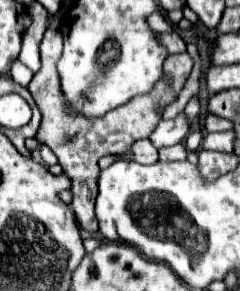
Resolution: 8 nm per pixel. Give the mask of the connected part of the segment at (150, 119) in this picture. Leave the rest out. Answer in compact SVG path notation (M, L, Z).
M47 29L41 41L41 69L33 75L27 89L31 91L43 119L41 127L37 131L37 141L45 143L59 159L59 165L63 167L63 173L71 179L71 193L73 193L73 213L79 221L79 225L89 231L97 233L97 215L95 215L95 197L97 197L97 175L99 167L97 161L103 155L109 153L127 153L131 145L139 139L147 139L153 129L159 123L159 110L163 105L175 100L178 93L185 85L189 71L193 69L193 59L185 52L170 54L165 61L165 73L169 75L169 81L159 81L155 89L147 95L137 95L129 103L109 111L101 119L85 119L81 113L67 113L65 109L65 97L61 95L61 79L57 75L57 59L61 57L63 47L63 35L59 29Z

